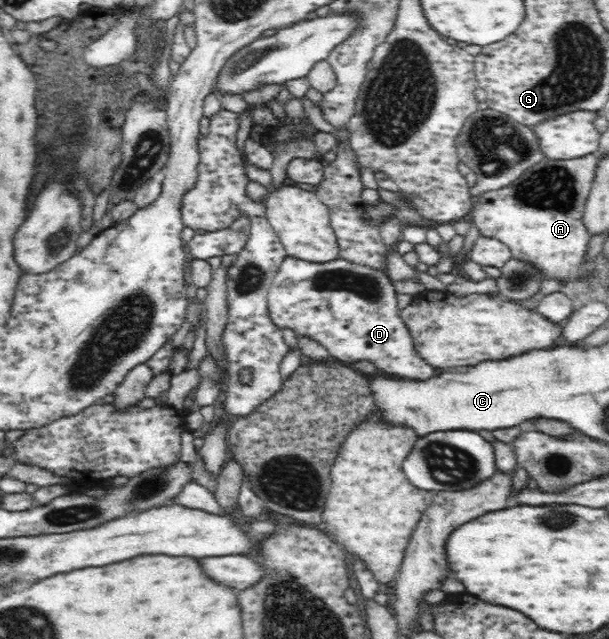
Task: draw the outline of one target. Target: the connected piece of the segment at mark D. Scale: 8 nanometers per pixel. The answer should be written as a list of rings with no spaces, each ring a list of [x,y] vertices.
[[[285,257],[268,290],[269,316],[277,327],[289,328],[297,336],[307,336],[322,344],[330,358],[352,366],[359,360],[369,360],[378,372],[393,377],[428,379],[435,369],[426,364],[411,345],[410,334],[398,316],[397,293],[387,272],[355,264],[342,258],[317,265],[298,258]]]

